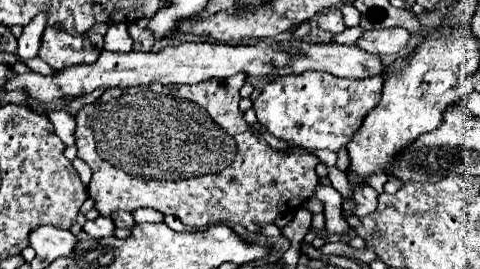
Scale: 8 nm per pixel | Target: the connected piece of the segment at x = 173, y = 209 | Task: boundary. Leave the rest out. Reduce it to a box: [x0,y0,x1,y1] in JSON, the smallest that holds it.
[75,74,319,234]

